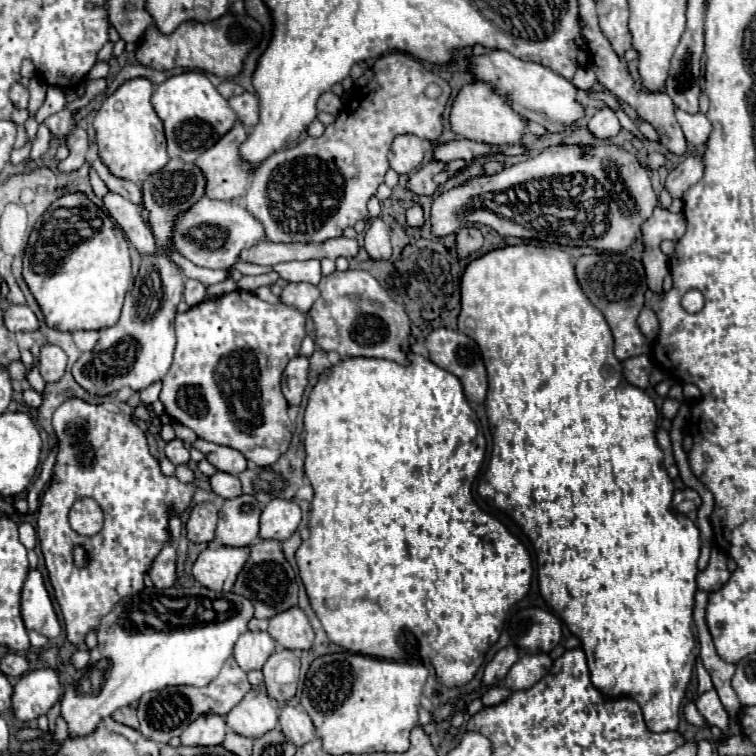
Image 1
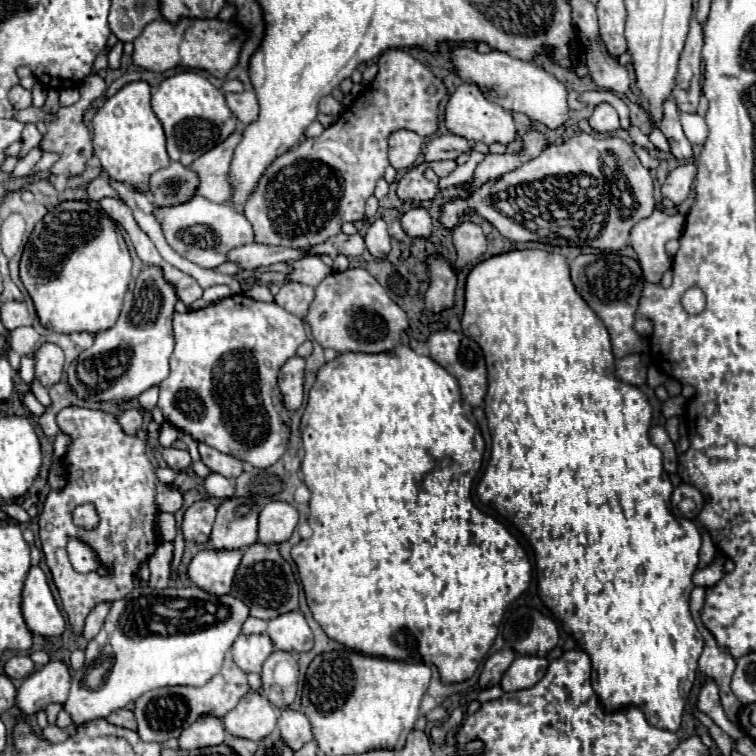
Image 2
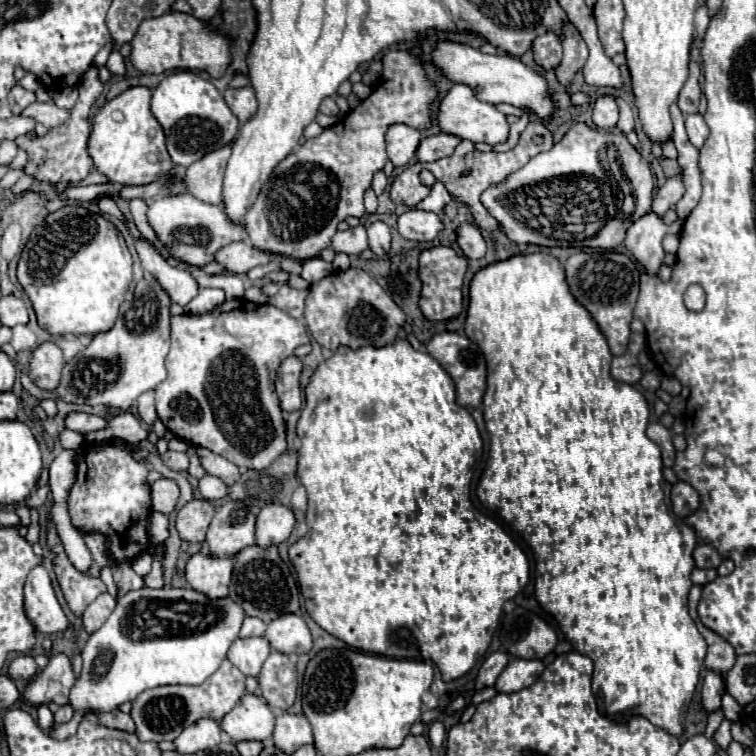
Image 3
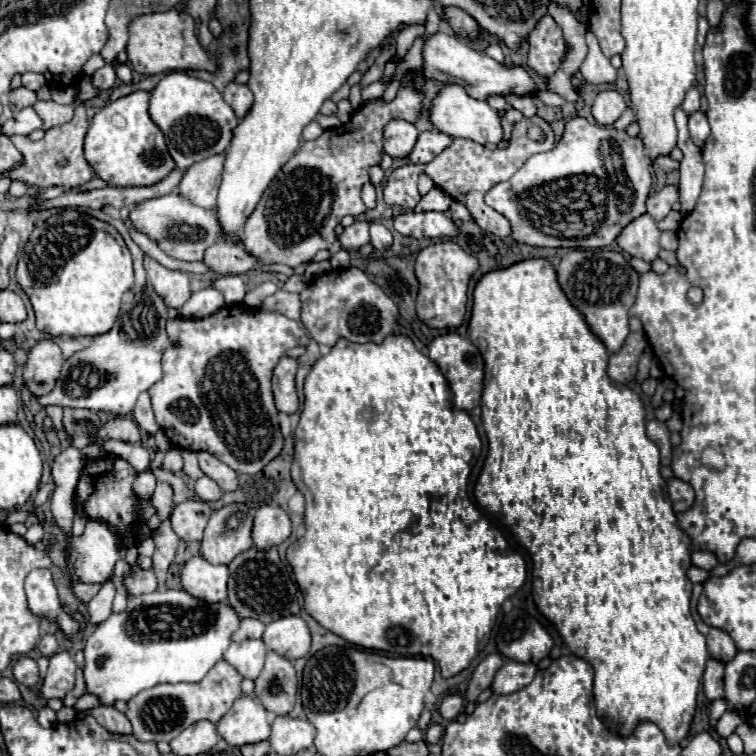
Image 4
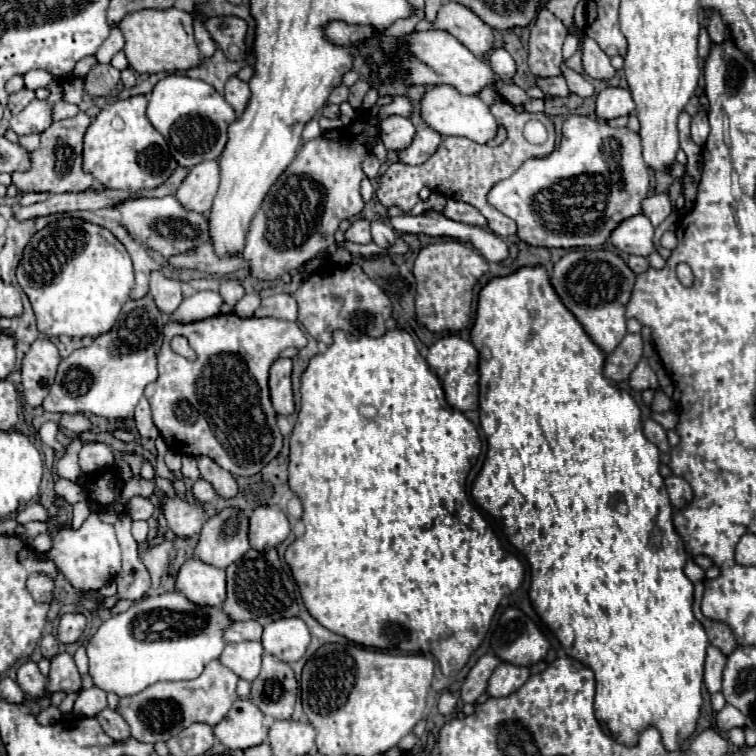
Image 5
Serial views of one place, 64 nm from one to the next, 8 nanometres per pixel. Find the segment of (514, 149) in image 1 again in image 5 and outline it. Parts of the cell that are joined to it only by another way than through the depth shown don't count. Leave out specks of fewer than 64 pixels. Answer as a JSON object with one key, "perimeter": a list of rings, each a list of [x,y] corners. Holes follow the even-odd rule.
{"perimeter":[[[422,128],[416,132],[410,148],[398,152],[398,160],[404,164],[422,164],[436,152],[438,144],[440,144],[440,134],[434,132],[432,128]]]}

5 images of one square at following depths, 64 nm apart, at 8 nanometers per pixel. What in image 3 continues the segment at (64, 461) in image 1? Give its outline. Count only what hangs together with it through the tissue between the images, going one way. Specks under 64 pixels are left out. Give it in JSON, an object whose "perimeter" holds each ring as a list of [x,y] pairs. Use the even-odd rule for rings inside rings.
{"perimeter":[[[72,412],[66,418],[66,428],[76,430],[76,432],[92,432],[92,430],[100,430],[104,428],[106,420],[102,416],[94,416],[94,414],[82,414],[82,412]],[[124,440],[114,444],[102,444],[78,454],[78,474],[70,490],[70,516],[72,524],[82,532],[102,532],[108,538],[110,554],[118,562],[134,560],[148,546],[148,512],[150,512],[150,488],[146,486],[148,466],[136,462],[126,450]],[[50,522],[50,530],[48,530],[48,544],[56,554],[54,568],[56,568],[60,588],[62,588],[72,612],[80,616],[92,600],[96,600],[102,592],[106,592],[106,586],[100,578],[90,578],[72,566],[52,522]]]}

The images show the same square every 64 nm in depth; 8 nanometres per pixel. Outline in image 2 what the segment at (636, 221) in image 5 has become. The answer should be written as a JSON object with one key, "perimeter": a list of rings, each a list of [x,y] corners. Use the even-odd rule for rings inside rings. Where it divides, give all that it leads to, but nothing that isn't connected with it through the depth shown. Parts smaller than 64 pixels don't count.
{"perimeter":[[[654,210],[646,220],[640,220],[630,230],[630,246],[634,248],[648,282],[658,284],[662,274],[670,268],[664,244],[672,238],[680,238],[682,230],[684,218],[680,214],[668,216],[662,210]]]}

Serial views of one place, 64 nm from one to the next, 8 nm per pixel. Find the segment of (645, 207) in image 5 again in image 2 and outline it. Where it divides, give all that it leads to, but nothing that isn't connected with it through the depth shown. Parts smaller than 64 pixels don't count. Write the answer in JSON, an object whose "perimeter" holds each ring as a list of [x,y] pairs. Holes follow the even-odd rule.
{"perimeter":[[[684,162],[676,170],[672,170],[662,186],[662,198],[668,198],[674,204],[680,204],[692,188],[692,182],[696,178],[696,170],[698,168],[694,162]]]}

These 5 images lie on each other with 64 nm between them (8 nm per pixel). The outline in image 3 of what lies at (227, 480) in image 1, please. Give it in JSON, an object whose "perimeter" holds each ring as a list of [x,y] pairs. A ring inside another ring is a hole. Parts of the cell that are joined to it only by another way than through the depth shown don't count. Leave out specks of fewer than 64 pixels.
{"perimeter":[[[206,474],[204,478],[200,478],[198,490],[200,490],[202,498],[210,500],[210,502],[220,500],[220,498],[224,498],[228,494],[228,486],[222,480],[218,480],[216,476],[210,476],[210,474]]]}

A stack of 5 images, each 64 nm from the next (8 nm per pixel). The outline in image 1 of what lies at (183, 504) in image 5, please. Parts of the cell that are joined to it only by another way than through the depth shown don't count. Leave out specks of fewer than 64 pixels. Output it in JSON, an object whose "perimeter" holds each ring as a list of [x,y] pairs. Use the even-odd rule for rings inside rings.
{"perimeter":[[[212,502],[196,504],[190,512],[190,516],[188,516],[188,522],[186,522],[188,540],[192,540],[192,542],[210,542],[210,540],[214,540],[216,518],[218,518],[218,510]]]}

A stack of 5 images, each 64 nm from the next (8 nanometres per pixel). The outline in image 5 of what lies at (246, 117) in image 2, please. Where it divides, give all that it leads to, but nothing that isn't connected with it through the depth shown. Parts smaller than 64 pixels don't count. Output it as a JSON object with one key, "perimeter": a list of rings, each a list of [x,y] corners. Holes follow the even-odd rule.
{"perimeter":[[[230,76],[228,82],[226,82],[226,102],[234,108],[234,112],[240,116],[250,100],[250,88],[248,88],[248,82],[242,82],[238,80],[238,76]]]}

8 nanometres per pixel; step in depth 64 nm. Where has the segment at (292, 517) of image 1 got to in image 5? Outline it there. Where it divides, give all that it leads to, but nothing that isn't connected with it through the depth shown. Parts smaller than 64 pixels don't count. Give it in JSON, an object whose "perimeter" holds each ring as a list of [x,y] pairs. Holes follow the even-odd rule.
{"perimeter":[[[260,506],[250,516],[250,546],[254,550],[266,550],[274,548],[280,542],[284,542],[290,534],[290,524],[286,514],[280,508]]]}

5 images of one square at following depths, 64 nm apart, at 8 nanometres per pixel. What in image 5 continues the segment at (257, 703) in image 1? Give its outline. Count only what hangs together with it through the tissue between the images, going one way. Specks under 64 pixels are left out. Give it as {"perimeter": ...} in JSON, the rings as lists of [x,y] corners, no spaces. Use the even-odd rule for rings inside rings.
{"perimeter":[[[240,698],[232,704],[228,716],[214,726],[214,736],[226,748],[252,748],[268,738],[268,722],[256,704]]]}

